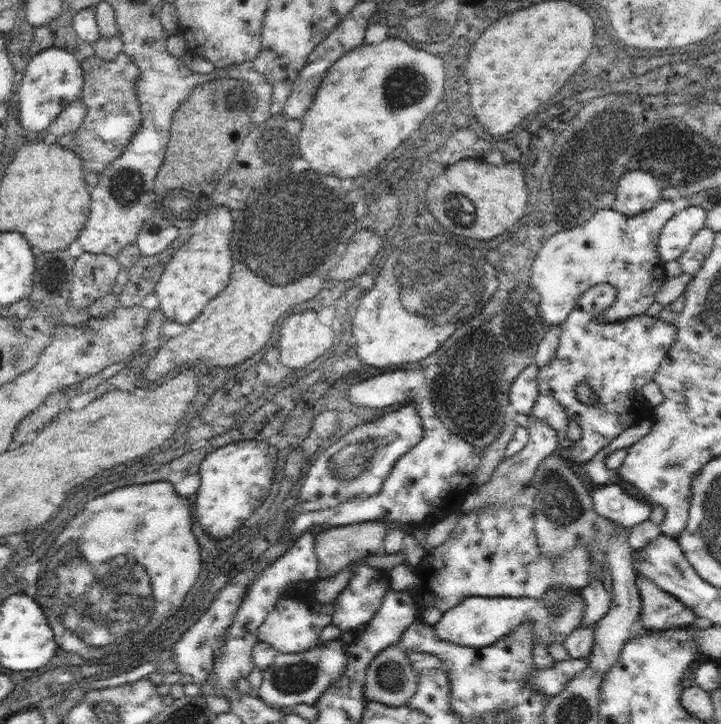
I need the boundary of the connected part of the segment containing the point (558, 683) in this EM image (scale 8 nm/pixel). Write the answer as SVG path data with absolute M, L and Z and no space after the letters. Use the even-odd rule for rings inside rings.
M588 657L580 660L564 660L554 662L548 669L536 669L528 684L542 695L552 697L564 690L566 683L570 683L576 675L580 675L584 669L588 669Z

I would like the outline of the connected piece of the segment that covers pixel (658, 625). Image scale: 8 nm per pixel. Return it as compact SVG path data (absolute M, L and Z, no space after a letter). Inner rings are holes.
M639 574L636 584L642 597L638 626L657 631L693 626L697 616L683 602Z

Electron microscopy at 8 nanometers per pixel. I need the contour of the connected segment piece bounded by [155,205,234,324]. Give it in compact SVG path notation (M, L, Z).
M216 205L207 214L206 228L199 230L200 234L193 234L186 246L182 246L170 262L166 263L161 277L155 286L155 295L160 301L160 309L169 321L178 324L190 324L208 303L226 288L230 282L232 272L232 256L228 248L230 232L234 229L233 216Z

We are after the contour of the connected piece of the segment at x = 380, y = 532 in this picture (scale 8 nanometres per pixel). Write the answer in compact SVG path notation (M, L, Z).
M366 520L361 523L333 527L318 534L315 537L315 551L319 562L318 572L320 579L329 579L336 576L343 568L353 564L354 560L380 554L388 528L389 524L387 522Z

